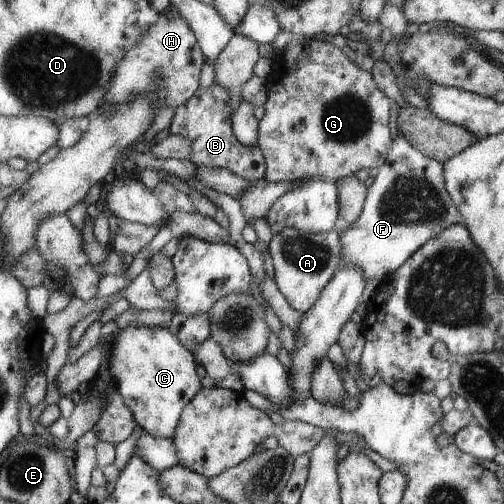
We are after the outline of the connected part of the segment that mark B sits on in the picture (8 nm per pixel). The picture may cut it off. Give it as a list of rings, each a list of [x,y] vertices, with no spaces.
[[[220,84],[198,90],[195,97],[175,109],[170,135],[182,136],[192,142],[190,160],[198,168],[216,168],[233,171],[252,182],[265,179],[264,152],[256,146],[246,146],[237,139],[232,124],[233,108],[229,104],[229,93]]]

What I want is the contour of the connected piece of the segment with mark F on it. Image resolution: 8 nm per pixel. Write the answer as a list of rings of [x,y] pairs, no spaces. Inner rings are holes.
[[[396,131],[388,161],[378,168],[378,174],[367,191],[361,217],[341,234],[341,264],[352,262],[358,266],[362,274],[366,274],[366,281],[384,281],[430,238],[459,224],[461,212],[445,187],[442,163],[421,154],[402,132]]]

